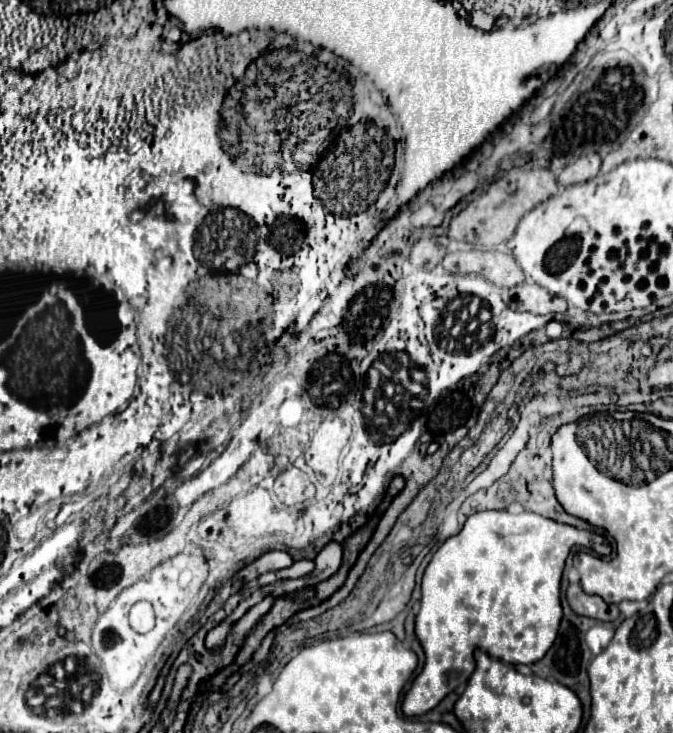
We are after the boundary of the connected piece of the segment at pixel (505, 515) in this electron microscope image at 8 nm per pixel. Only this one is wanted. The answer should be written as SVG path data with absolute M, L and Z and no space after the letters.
M484 510L472 514L460 534L448 538L432 556L422 576L422 600L416 616L416 636L424 648L426 664L414 678L410 690L404 694L402 712L406 716L420 716L440 704L456 686L468 682L475 669L472 657L476 649L490 652L496 660L506 664L534 664L552 646L560 618L560 576L568 550L574 546L588 546L600 556L610 554L610 542L590 530L578 530L574 526L554 522L534 512L510 514L506 510Z

